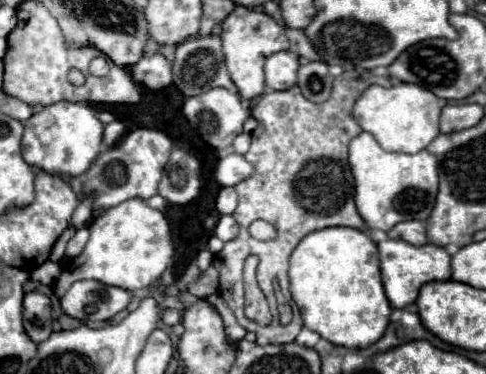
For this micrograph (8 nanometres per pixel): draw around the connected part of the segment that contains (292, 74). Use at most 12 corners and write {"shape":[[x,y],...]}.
{"shape":[[277,52],[265,60],[265,84],[285,90],[297,82],[299,56]]}

